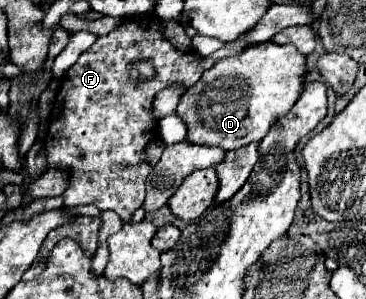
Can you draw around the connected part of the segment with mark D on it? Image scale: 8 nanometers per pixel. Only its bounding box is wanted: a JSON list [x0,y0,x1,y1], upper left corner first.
[176,43,306,151]

